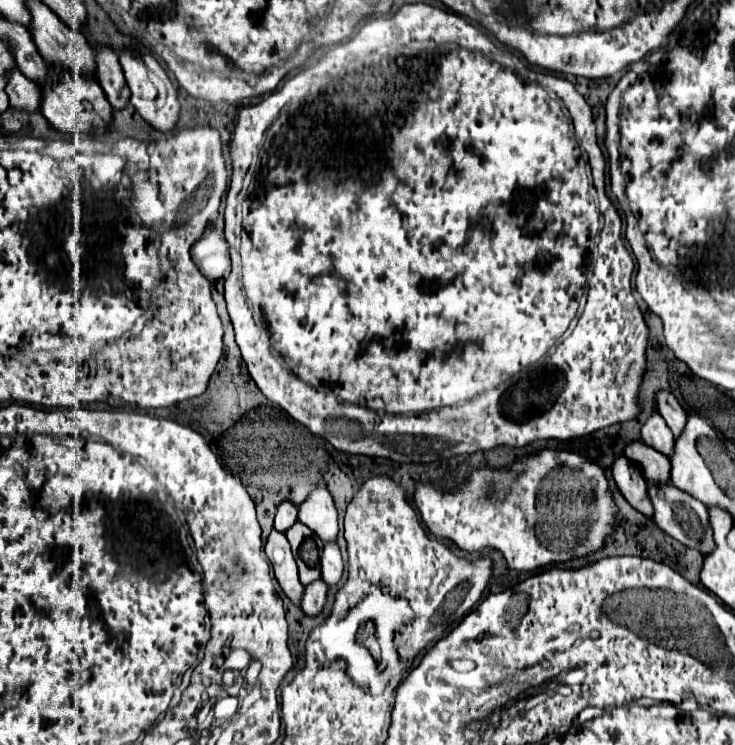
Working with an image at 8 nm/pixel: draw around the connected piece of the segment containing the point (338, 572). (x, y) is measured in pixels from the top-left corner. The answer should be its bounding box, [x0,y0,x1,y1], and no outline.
[320,544,344,586]

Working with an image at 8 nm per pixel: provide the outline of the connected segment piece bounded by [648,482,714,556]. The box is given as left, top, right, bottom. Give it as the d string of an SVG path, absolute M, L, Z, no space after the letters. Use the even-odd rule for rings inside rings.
M648 484L648 492L654 504L654 522L674 540L678 540L680 544L684 544L686 548L694 548L698 552L702 552L706 556L706 552L714 550L714 538L710 532L710 516L708 510L702 502L698 502L696 498L692 498L686 492L680 492L678 488L674 488L672 484Z

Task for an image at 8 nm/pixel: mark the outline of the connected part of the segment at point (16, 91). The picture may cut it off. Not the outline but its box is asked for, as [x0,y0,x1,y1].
[6,70,40,114]

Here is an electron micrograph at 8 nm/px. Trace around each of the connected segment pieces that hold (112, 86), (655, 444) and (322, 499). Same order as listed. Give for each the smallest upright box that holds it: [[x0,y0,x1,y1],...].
[[96,48,130,110],[642,412,674,456],[298,488,338,542]]

